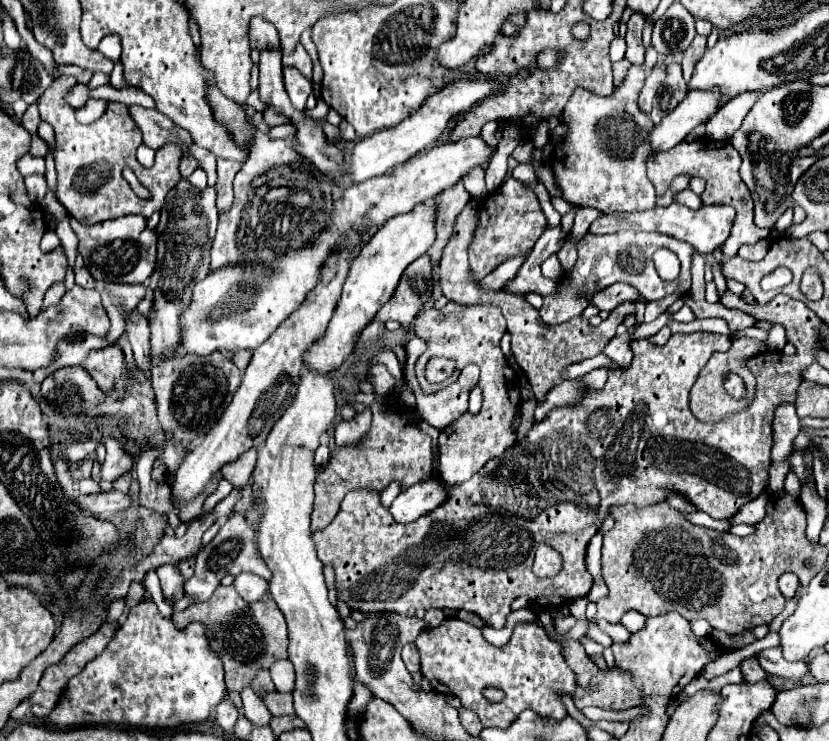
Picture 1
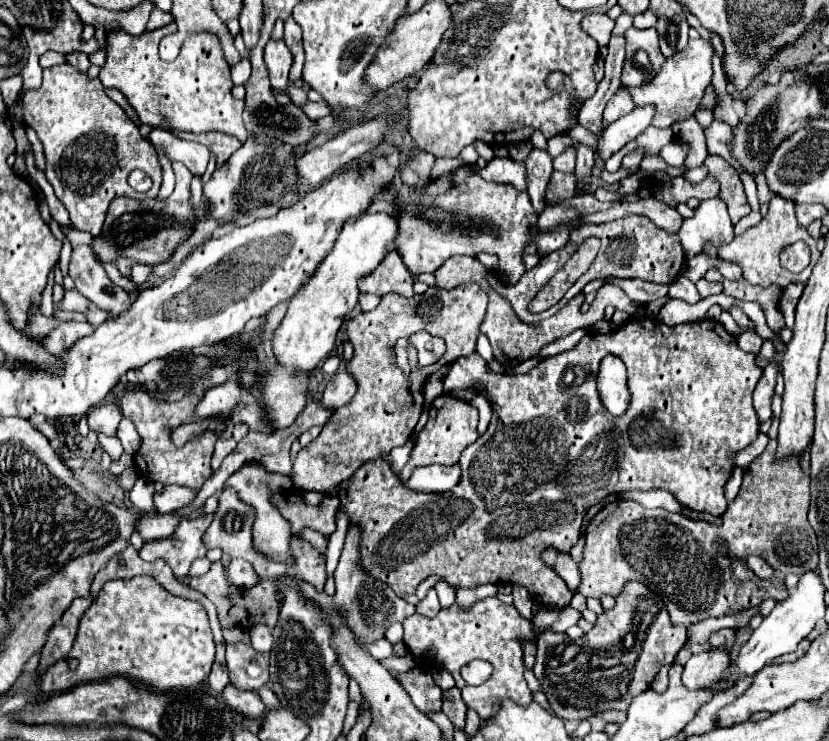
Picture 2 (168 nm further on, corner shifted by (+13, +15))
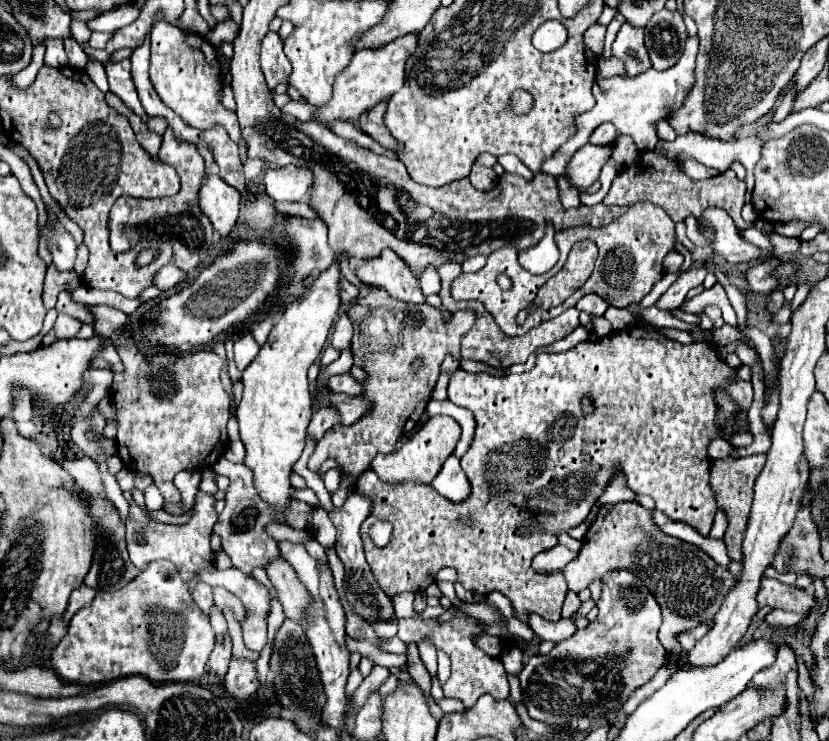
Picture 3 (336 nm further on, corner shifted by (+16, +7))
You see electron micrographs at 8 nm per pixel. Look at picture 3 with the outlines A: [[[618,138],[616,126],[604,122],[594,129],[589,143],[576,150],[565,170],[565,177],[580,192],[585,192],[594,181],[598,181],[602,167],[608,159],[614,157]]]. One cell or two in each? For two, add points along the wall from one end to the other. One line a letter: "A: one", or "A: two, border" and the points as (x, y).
A: two, border (589, 142), (600, 145), (615, 142)

